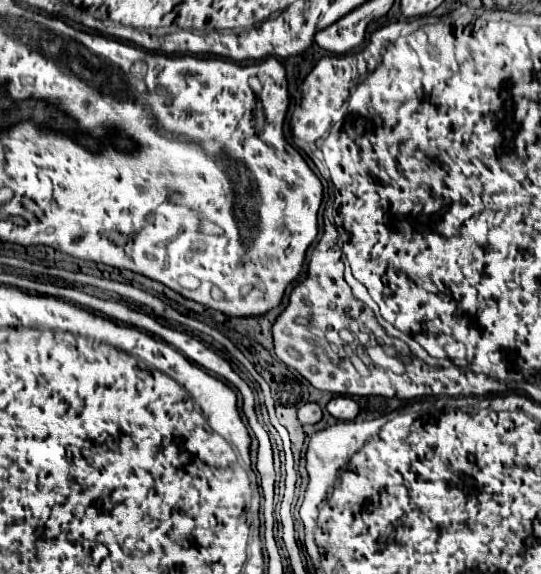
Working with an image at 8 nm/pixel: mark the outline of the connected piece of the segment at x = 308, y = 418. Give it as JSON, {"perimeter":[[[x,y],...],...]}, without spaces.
{"perimeter":[[[306,403],[304,407],[300,407],[298,409],[298,421],[302,423],[302,425],[306,425],[306,423],[318,423],[322,419],[322,409],[316,405],[316,403]]]}

